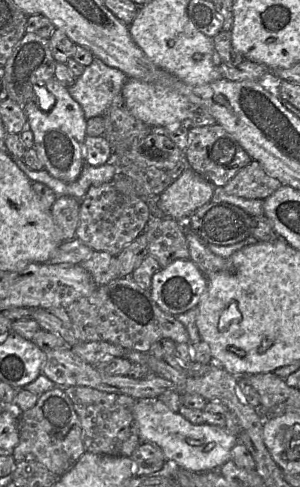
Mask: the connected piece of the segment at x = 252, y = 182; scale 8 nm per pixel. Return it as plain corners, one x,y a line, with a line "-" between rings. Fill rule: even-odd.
251,160
223,186
223,190
246,199
265,200
281,186
281,182
270,176
259,162

